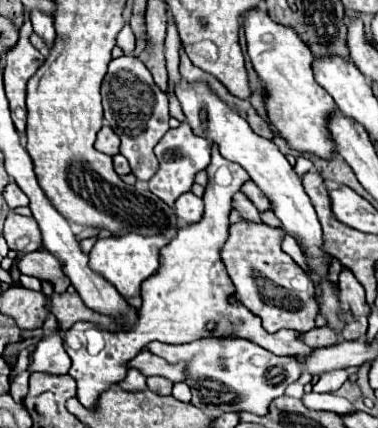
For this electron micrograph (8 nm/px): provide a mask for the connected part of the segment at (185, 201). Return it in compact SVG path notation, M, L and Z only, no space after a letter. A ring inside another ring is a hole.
M187 191L175 201L175 213L187 223L195 223L203 215L203 199Z

